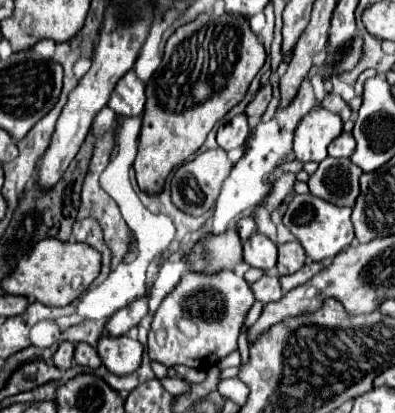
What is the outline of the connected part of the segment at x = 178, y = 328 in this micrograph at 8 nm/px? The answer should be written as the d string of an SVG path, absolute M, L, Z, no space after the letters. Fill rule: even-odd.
M232 270L214 274L190 272L158 306L148 334L148 354L166 368L184 364L208 370L238 348L238 336L244 328L246 314L254 304L250 284ZM162 332L162 342L158 334Z

